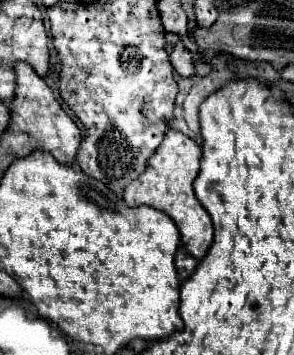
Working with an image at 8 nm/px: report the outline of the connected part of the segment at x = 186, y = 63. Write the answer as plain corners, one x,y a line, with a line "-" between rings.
184,48
184,50
174,50
174,54
170,54
170,60
176,68
178,74
182,76
194,76
194,68
192,68
192,54

